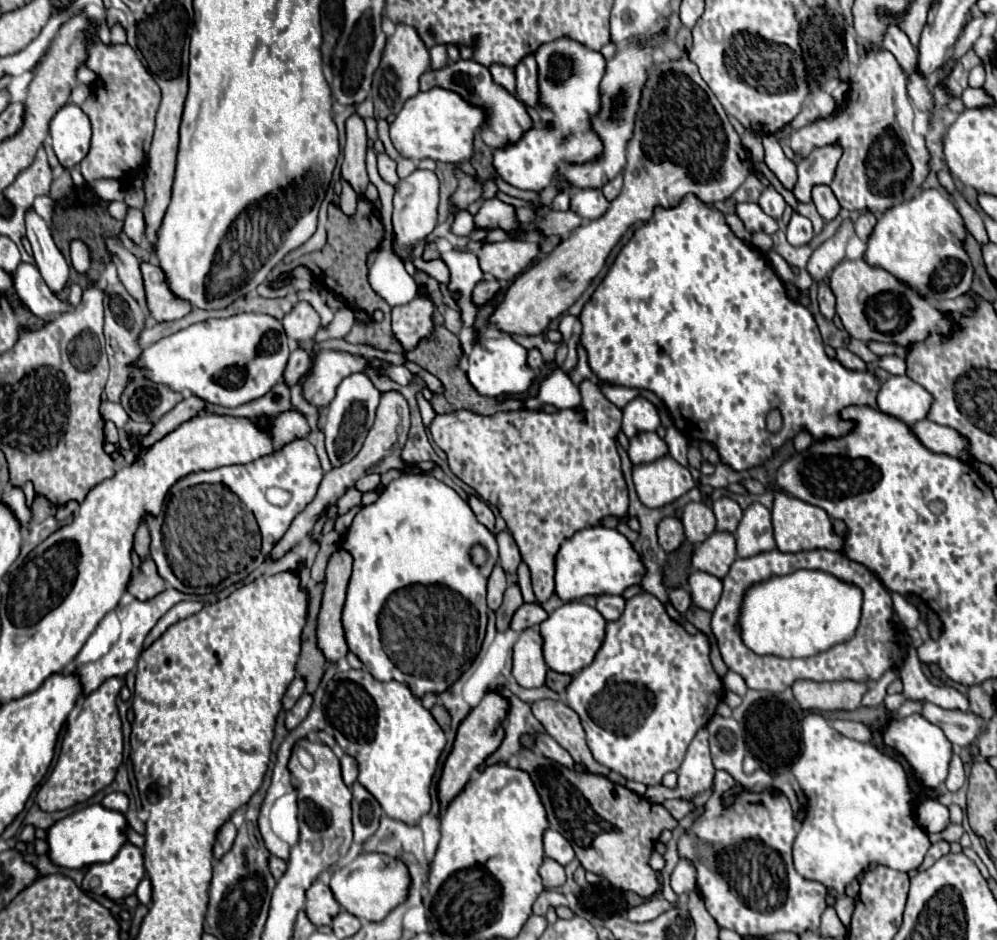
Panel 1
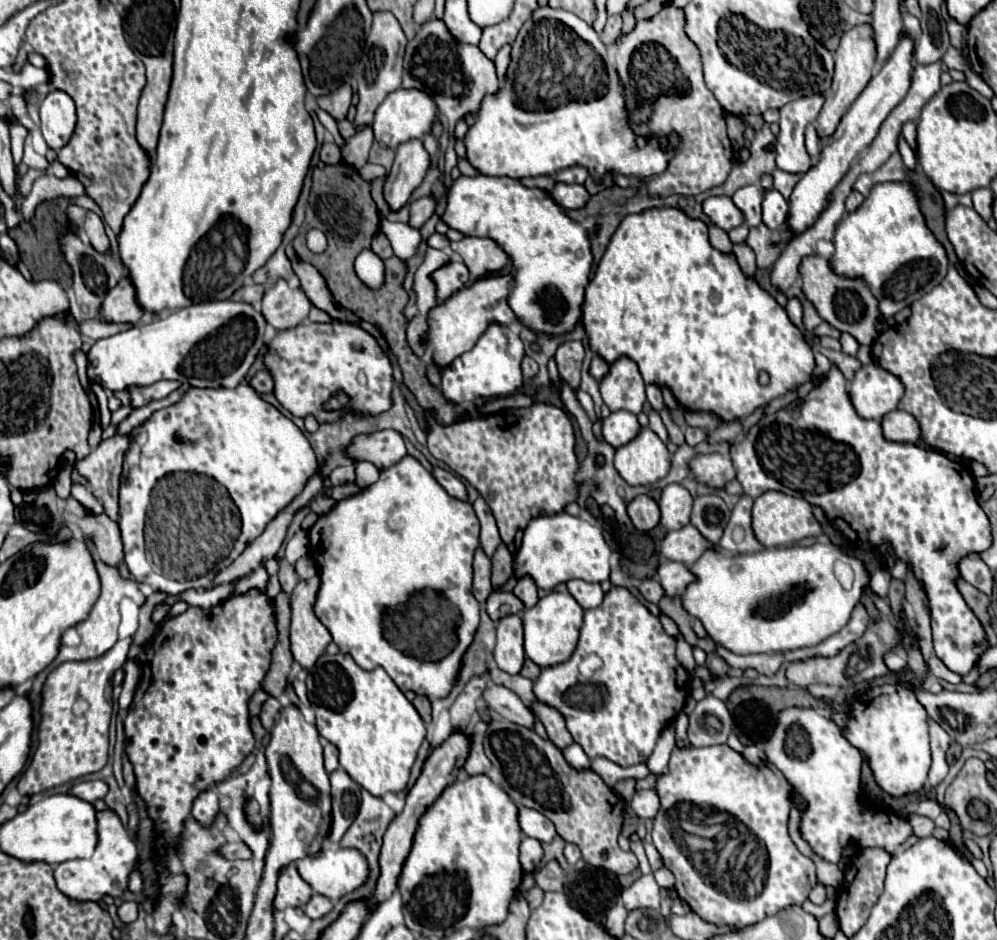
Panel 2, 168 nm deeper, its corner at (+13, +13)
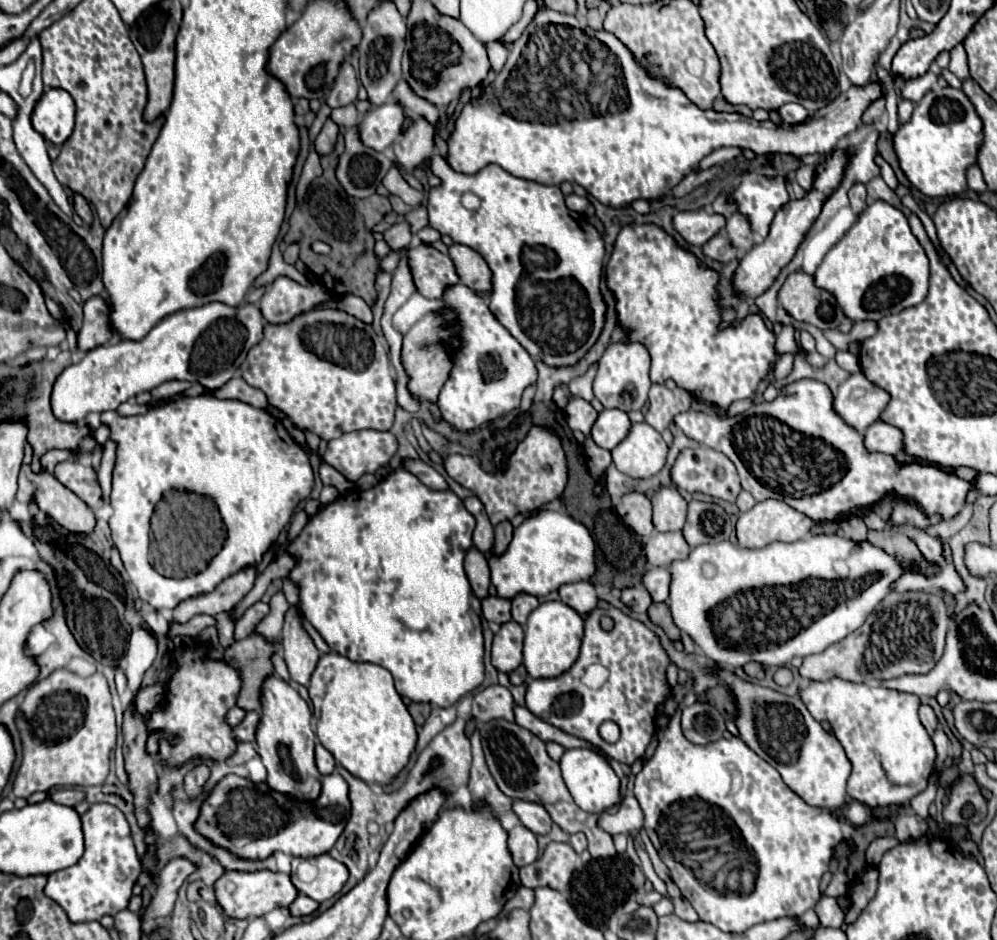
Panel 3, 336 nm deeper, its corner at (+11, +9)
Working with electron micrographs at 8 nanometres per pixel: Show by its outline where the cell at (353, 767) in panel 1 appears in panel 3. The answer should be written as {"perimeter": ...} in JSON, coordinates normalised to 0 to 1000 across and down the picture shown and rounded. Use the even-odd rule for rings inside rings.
{"perimeter":[[[316,787],[316,815],[322,823],[332,823],[336,819],[334,802],[330,798],[326,798],[320,787]]]}

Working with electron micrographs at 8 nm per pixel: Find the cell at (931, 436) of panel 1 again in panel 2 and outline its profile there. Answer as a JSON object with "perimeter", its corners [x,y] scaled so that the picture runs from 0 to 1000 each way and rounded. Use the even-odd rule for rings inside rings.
{"perimeter":[[[896,436],[886,443],[886,462],[896,470],[912,470],[918,472],[924,468],[924,451],[916,440],[908,436]]]}

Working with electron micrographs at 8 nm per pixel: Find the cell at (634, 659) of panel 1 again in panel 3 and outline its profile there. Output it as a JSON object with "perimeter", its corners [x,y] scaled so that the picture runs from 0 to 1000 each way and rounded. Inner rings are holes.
{"perimeter":[[[597,647],[587,660],[587,679],[583,685],[583,696],[575,711],[559,721],[543,721],[533,723],[529,728],[529,755],[535,757],[545,768],[589,787],[611,804],[625,813],[635,813],[641,804],[647,802],[647,796],[657,777],[657,751],[671,743],[671,728],[667,723],[667,711],[671,709],[671,700],[665,694],[661,679],[643,662],[631,657],[619,647]],[[603,655],[613,655],[617,660],[617,668],[613,672],[603,670]],[[605,706],[611,711],[611,721],[601,734],[593,734],[583,728],[583,719],[589,709]],[[607,766],[615,766],[623,774],[623,785],[617,791],[609,791],[601,783],[601,772]]]}

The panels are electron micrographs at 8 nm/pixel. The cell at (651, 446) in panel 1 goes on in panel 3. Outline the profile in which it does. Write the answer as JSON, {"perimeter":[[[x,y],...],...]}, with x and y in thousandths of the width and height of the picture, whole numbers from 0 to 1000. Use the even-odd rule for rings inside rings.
{"perimeter":[[[605,436],[593,453],[593,468],[607,479],[615,479],[629,464],[631,455],[633,447],[625,436]]]}

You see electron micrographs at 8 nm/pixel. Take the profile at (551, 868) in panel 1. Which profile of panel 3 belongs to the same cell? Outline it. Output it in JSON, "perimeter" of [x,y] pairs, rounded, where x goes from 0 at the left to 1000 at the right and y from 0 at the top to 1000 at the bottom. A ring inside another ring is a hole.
{"perimeter":[[[525,877],[517,879],[515,883],[511,883],[509,900],[513,904],[517,921],[521,921],[521,923],[537,917],[537,913],[539,913],[539,891]]]}

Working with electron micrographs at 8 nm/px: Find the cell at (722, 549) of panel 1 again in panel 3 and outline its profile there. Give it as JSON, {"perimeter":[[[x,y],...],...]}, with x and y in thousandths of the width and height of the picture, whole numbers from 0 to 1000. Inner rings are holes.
{"perimeter":[[[659,566],[647,577],[645,587],[649,591],[649,600],[671,602],[675,596],[689,594],[691,581],[683,566]]]}

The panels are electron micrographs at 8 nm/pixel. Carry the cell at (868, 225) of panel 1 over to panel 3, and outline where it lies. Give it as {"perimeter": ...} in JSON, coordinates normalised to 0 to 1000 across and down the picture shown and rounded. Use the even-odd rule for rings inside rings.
{"perimeter":[[[860,194],[860,196],[856,196],[854,198],[854,202],[852,202],[852,213],[854,213],[854,221],[860,226],[860,228],[864,228],[866,223],[868,223],[868,211],[870,211],[870,202],[868,202],[868,196],[864,196],[864,194]]]}

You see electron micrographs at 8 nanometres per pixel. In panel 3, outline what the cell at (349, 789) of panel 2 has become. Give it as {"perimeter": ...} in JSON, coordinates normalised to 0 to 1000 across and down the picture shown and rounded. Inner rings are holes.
{"perimeter":[[[334,821],[330,826],[322,826],[322,845],[318,851],[298,851],[288,849],[288,845],[280,845],[272,840],[268,834],[254,834],[248,828],[242,828],[238,823],[228,823],[222,828],[212,845],[204,851],[200,870],[194,877],[194,881],[208,891],[214,900],[230,904],[236,913],[248,913],[248,915],[266,915],[276,906],[292,909],[292,911],[304,911],[304,913],[316,913],[320,909],[326,909],[334,902],[340,887],[344,885],[348,872],[350,872],[350,838],[348,832],[340,821]]]}

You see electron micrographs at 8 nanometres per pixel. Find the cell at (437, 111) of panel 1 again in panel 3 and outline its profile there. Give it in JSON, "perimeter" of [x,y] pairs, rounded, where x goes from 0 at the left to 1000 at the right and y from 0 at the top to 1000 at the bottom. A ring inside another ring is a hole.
{"perimeter":[[[398,109],[372,115],[360,130],[360,149],[374,160],[384,162],[392,155],[402,140],[406,121]]]}

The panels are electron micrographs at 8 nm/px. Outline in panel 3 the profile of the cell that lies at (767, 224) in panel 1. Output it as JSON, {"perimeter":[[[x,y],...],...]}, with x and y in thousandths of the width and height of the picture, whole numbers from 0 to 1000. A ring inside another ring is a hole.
{"perimeter":[[[679,226],[675,230],[675,243],[687,253],[689,260],[705,262],[713,251],[727,243],[727,232],[723,228],[699,226]]]}

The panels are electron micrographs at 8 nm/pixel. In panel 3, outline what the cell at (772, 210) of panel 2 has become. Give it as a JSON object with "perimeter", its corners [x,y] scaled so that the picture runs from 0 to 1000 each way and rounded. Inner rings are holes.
{"perimeter":[[[747,183],[743,185],[739,200],[731,206],[731,215],[737,215],[739,226],[745,228],[749,236],[753,236],[753,247],[767,253],[777,226],[791,215],[789,189],[769,189],[763,185]]]}

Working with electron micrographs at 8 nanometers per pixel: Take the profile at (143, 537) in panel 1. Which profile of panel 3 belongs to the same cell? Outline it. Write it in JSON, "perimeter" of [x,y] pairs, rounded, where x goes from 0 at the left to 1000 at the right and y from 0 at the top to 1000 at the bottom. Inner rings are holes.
{"perimeter":[[[65,489],[55,496],[55,509],[77,526],[87,538],[101,540],[105,534],[101,532],[101,519],[97,513],[97,502],[91,496],[83,496],[75,489]]]}

